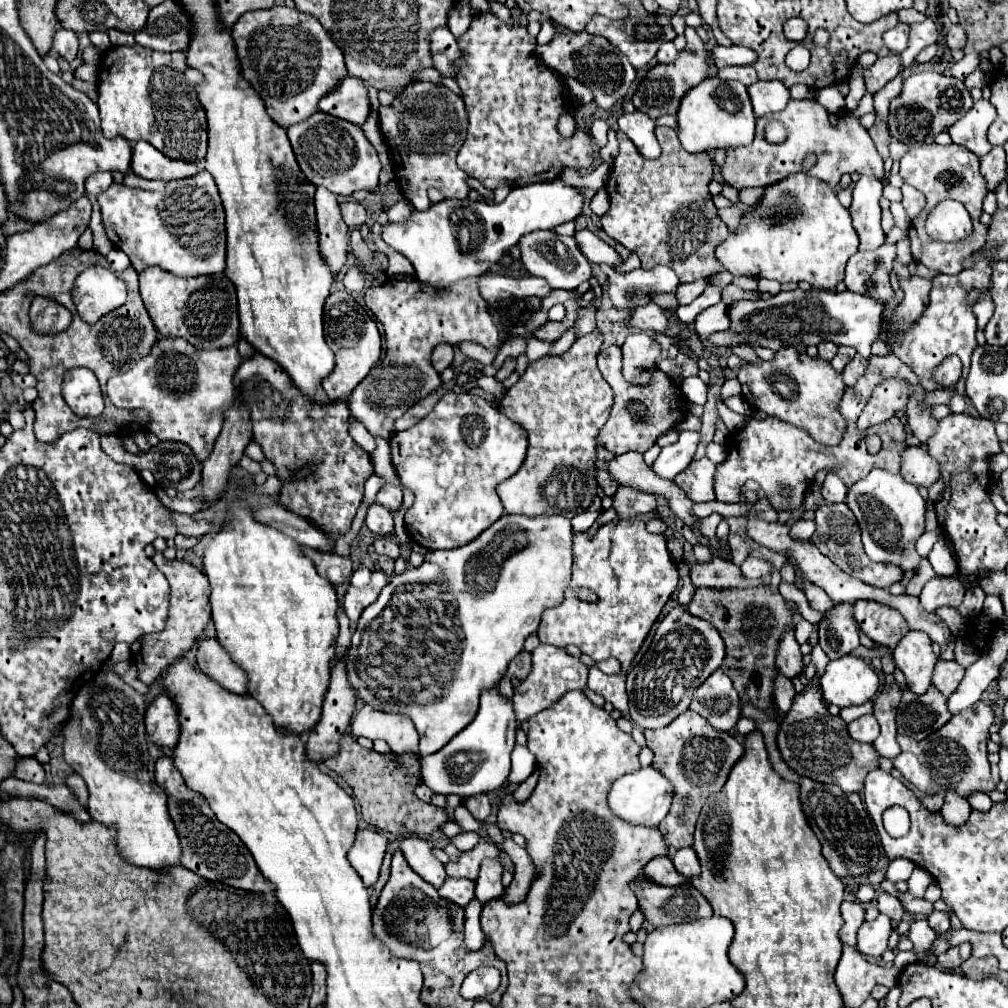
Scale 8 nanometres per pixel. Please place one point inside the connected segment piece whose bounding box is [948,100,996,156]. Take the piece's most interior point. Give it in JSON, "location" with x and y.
{"location":[970,132]}

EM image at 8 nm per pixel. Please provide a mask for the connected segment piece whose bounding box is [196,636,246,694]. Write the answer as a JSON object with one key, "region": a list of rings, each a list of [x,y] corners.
{"region":[[[202,636],[196,654],[198,668],[234,694],[246,694],[246,672],[232,662],[216,638]]]}

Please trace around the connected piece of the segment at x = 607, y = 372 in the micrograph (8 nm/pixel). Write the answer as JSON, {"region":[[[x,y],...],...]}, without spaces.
{"region":[[[608,346],[606,350],[602,350],[598,354],[598,368],[600,368],[604,380],[614,390],[614,408],[610,412],[606,426],[598,434],[598,442],[612,454],[618,456],[618,454],[624,454],[630,450],[644,454],[648,448],[654,446],[654,442],[660,434],[672,430],[672,426],[676,426],[686,416],[688,402],[686,402],[684,394],[678,392],[674,382],[664,372],[654,370],[652,382],[648,382],[648,386],[630,384],[622,376],[622,352],[618,346]]]}

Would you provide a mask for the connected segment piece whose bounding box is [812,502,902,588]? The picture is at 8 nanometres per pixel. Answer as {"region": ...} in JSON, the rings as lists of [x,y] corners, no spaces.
{"region":[[[842,502],[842,504],[828,504],[816,510],[816,532],[812,534],[812,542],[814,546],[828,556],[842,572],[870,584],[876,588],[890,588],[894,582],[902,580],[902,570],[898,566],[888,566],[882,562],[872,562],[864,548],[862,548],[862,540],[860,540],[860,528],[858,522],[852,514],[852,510]]]}

